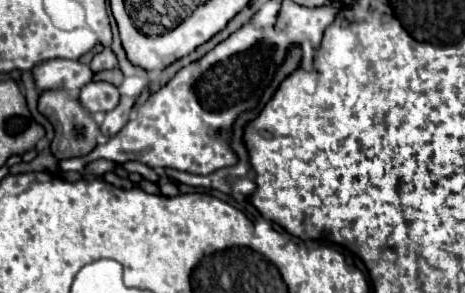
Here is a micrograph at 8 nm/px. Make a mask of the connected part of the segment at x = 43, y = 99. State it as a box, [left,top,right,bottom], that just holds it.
[38,90,100,160]

